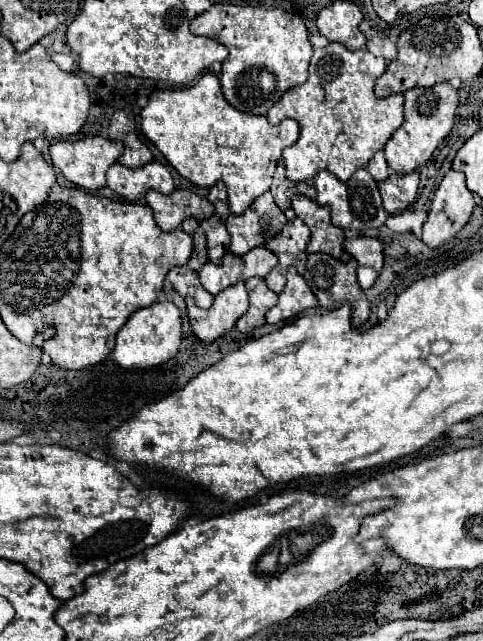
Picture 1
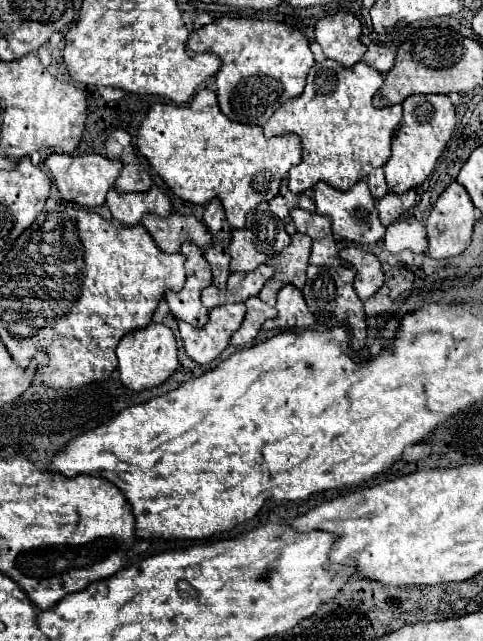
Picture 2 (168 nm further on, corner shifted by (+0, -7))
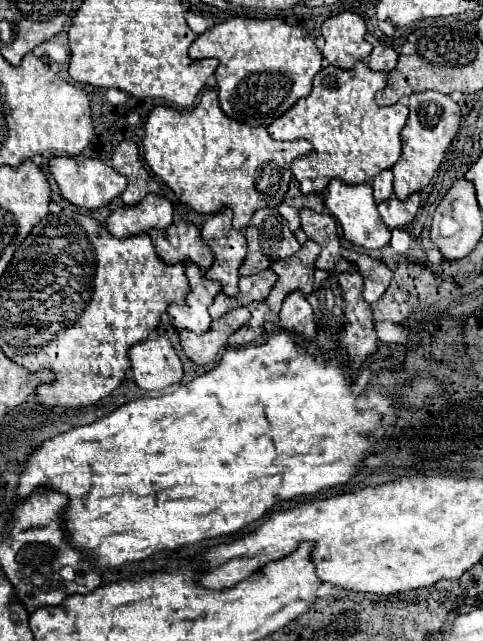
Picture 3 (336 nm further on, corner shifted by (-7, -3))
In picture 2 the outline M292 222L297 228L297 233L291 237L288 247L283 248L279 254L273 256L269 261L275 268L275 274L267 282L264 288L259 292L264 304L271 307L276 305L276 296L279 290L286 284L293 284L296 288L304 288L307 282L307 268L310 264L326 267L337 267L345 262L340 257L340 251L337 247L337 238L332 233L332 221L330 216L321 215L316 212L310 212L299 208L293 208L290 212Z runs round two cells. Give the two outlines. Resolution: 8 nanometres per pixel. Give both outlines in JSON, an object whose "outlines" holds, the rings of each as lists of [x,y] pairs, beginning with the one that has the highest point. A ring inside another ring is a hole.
{"outlines":[[[[293,208],[290,215],[297,232],[309,236],[312,241],[310,264],[337,267],[345,263],[340,257],[338,240],[332,233],[330,216],[299,208]]],[[[297,232],[291,237],[288,247],[273,256],[269,264],[275,268],[275,274],[259,292],[259,298],[264,304],[275,307],[276,296],[286,284],[293,284],[300,289],[305,287],[311,247],[310,237]]]]}

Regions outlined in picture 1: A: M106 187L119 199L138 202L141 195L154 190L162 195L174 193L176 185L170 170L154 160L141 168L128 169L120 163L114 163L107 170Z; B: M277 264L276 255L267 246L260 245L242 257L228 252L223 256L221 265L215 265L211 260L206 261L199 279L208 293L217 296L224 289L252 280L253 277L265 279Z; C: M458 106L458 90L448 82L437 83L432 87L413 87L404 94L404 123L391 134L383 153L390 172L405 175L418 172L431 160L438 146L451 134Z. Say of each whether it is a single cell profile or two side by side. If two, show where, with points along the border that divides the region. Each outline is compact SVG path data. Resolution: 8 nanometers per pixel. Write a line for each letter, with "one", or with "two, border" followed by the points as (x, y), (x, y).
A: one
B: one
C: one

